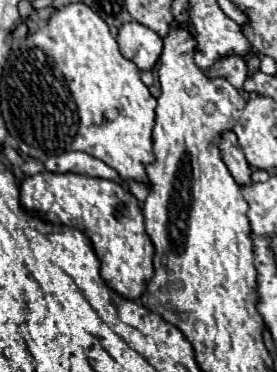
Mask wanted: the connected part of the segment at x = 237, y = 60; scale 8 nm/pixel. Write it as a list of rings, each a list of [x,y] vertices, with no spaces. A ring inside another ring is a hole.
[[[228,55],[218,59],[210,69],[206,69],[208,77],[226,77],[236,89],[242,89],[246,77],[246,59],[242,55]]]

